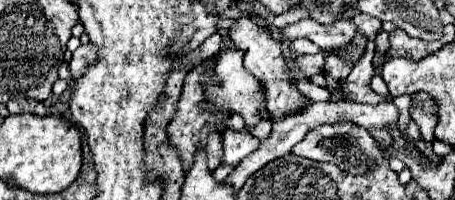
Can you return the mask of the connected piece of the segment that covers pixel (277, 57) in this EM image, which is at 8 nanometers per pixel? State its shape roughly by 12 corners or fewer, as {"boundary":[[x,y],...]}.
{"boundary":[[240,16],[228,38],[264,80],[272,122],[296,114],[304,94],[270,30]]}

